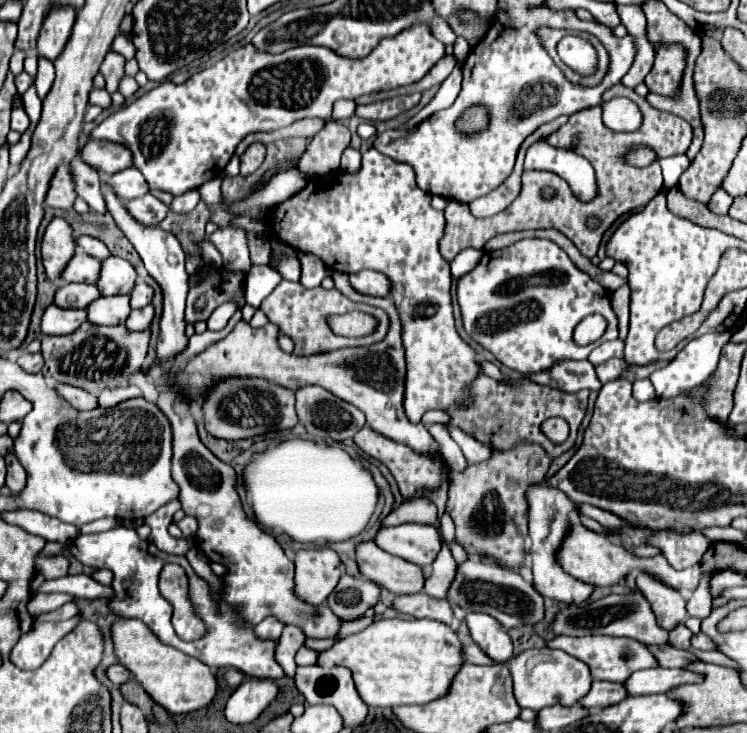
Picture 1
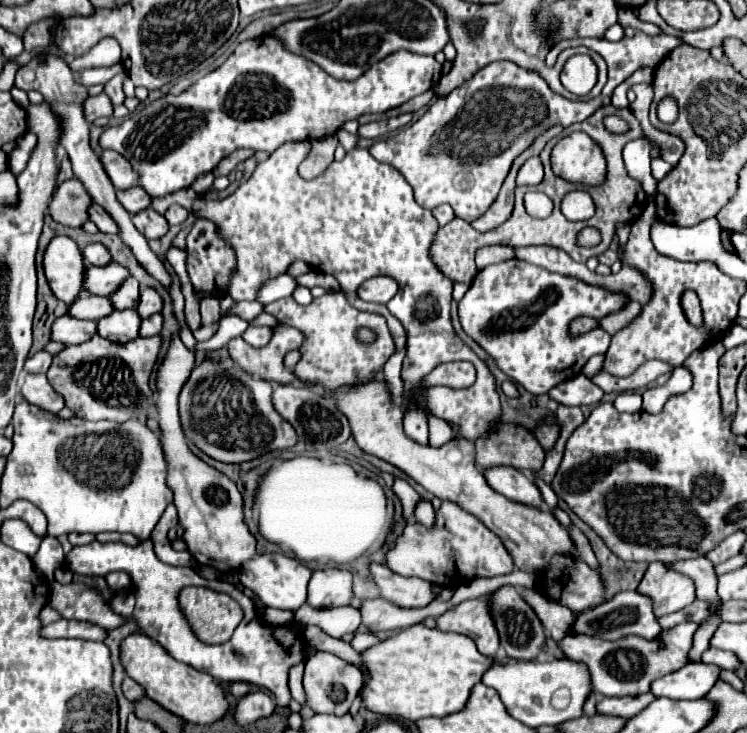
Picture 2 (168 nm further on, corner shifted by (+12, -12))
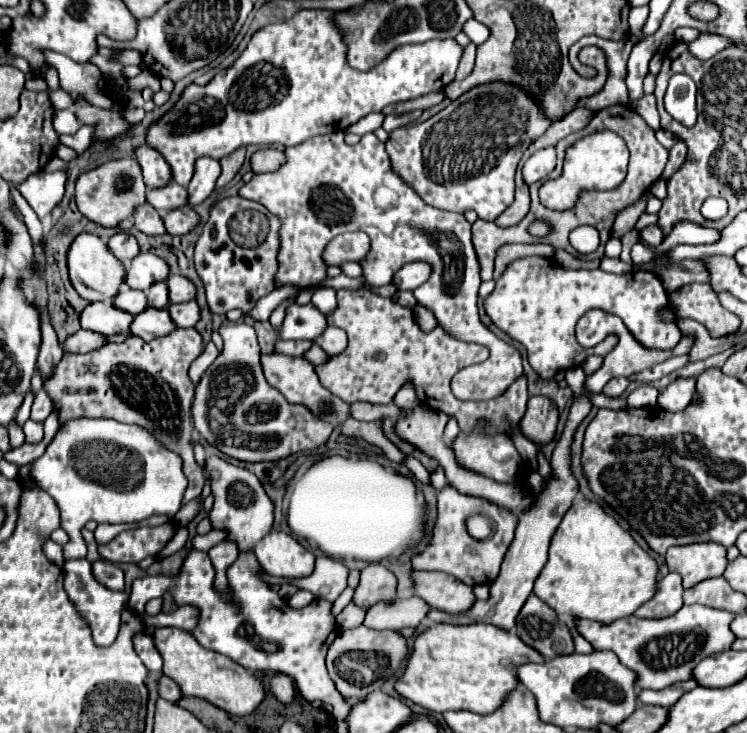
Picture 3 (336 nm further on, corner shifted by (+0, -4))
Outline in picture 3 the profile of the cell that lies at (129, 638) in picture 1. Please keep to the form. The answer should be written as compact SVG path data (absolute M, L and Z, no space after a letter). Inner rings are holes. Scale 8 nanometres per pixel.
M158 628L154 642L164 658L164 674L180 684L184 696L200 696L212 704L218 704L218 708L224 708L232 716L252 714L266 698L260 678L228 656L202 648L192 632L180 628Z

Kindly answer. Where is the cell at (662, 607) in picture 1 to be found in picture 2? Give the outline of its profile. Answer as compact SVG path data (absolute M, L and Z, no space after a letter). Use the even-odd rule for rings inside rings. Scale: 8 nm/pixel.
M652 562L636 588L636 592L652 600L656 618L678 612L692 604L696 600L694 590L694 582L688 576L666 568L662 562Z

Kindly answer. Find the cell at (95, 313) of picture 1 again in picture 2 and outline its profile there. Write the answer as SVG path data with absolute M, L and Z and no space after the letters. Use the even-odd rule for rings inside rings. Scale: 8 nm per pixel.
M114 310L108 316L102 316L98 322L98 334L112 342L124 342L138 338L140 316L136 310Z

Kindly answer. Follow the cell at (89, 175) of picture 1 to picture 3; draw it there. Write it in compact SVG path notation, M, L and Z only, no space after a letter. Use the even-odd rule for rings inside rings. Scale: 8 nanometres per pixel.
M144 204L144 206L140 206L140 208L136 210L134 224L136 224L138 230L142 230L142 232L148 234L148 236L160 236L160 234L166 234L162 216L160 216L158 210L152 208L150 204Z

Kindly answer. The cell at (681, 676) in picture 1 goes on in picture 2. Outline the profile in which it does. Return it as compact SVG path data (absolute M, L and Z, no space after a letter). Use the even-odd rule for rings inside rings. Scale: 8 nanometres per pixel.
M688 662L678 672L672 672L664 678L652 682L650 692L656 698L672 698L672 700L700 700L708 694L712 684L718 680L720 668L710 664L694 664Z

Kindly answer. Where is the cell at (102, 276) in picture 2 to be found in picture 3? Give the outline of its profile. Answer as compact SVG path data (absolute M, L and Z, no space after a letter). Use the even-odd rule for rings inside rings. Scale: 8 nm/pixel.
M146 252L146 254L138 254L136 260L132 260L132 264L128 264L126 284L130 288L146 292L154 282L166 280L168 274L170 274L170 266L166 264L166 260L152 252Z

